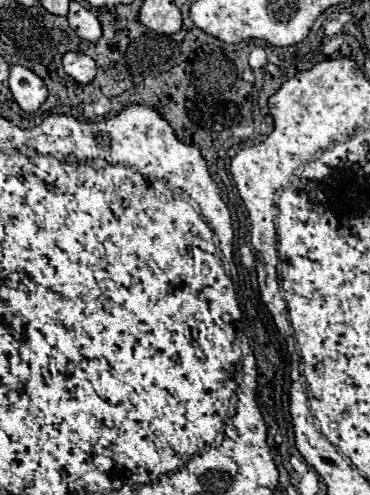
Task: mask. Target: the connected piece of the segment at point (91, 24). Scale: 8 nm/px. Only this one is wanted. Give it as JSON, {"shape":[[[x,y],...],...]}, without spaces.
{"shape":[[[70,1],[68,23],[78,33],[78,37],[82,37],[86,41],[98,41],[102,35],[98,17],[92,11],[88,11],[86,7],[82,7],[78,1]]]}

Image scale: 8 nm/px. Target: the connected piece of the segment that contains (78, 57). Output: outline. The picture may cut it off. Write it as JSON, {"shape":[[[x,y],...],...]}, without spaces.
{"shape":[[[68,51],[62,57],[64,69],[70,77],[74,77],[78,83],[90,83],[96,77],[96,63],[92,57],[80,53],[80,51]]]}

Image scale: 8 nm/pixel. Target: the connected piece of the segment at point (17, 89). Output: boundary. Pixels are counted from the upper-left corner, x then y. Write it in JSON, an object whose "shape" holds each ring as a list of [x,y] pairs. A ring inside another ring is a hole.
{"shape":[[[14,65],[10,69],[8,87],[10,87],[14,99],[18,101],[18,105],[22,107],[22,111],[28,111],[28,113],[38,111],[40,105],[48,97],[48,89],[46,89],[44,81],[24,65]]]}

